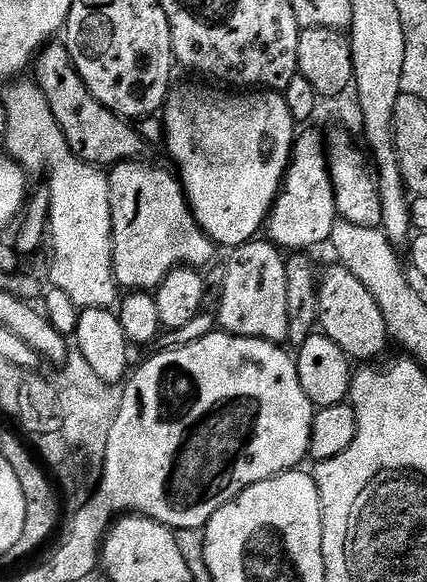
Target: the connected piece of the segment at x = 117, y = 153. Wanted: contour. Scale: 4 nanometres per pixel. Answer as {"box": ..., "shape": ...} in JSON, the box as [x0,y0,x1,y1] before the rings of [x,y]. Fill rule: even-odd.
{"box":[33,43,145,167],"shape":[[[48,43],[39,50],[33,62],[33,81],[45,95],[49,111],[53,111],[53,119],[57,119],[57,127],[61,127],[68,147],[75,152],[76,157],[96,167],[114,167],[122,161],[142,158],[145,146],[138,128],[131,126],[130,129],[127,126],[130,124],[124,118],[117,116],[112,109],[106,109],[96,99],[71,64],[66,44],[55,44]]]}

